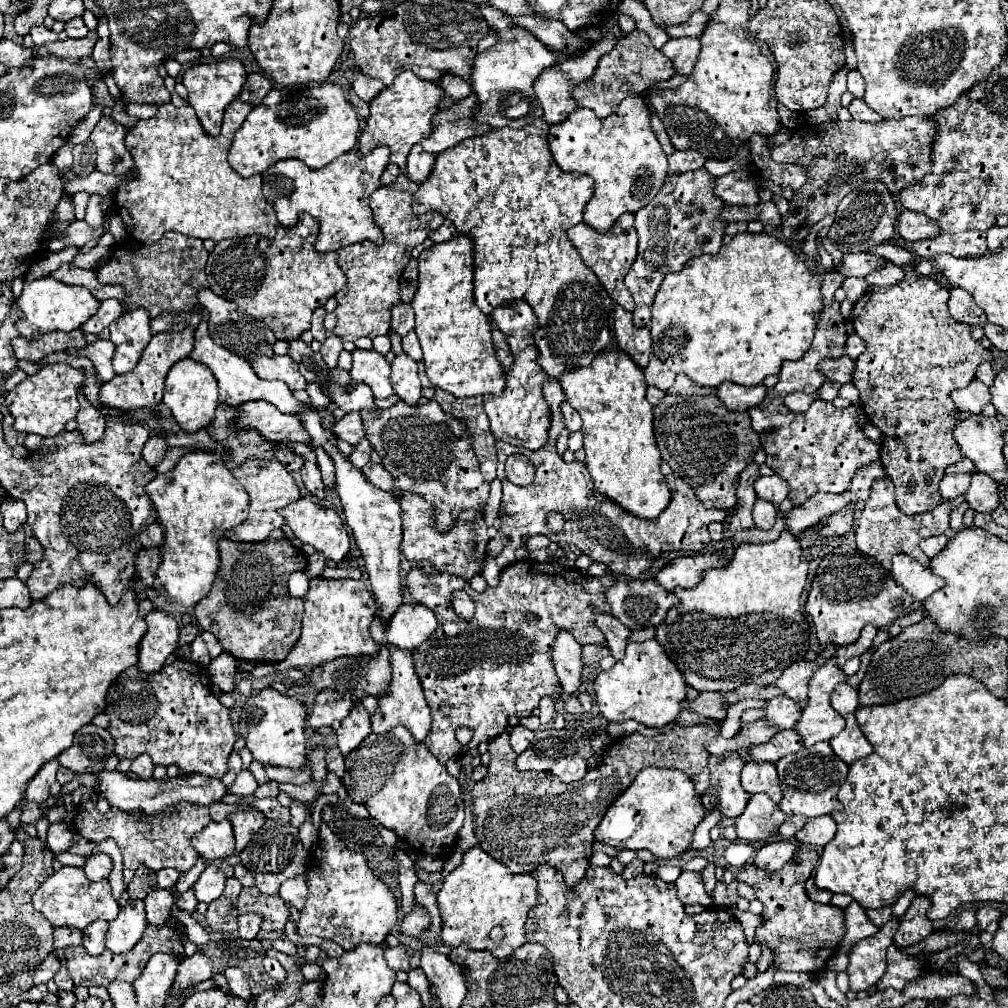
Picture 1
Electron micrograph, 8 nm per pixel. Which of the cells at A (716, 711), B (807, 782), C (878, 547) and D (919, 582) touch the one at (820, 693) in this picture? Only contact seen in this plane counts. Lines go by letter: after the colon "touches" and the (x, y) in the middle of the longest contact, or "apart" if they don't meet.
A: apart
B: touches (816, 743)
C: apart
D: apart

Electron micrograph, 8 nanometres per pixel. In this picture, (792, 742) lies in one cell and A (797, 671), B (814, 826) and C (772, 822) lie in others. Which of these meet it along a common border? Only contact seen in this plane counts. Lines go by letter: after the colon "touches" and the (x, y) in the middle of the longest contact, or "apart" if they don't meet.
A: apart
B: apart
C: apart

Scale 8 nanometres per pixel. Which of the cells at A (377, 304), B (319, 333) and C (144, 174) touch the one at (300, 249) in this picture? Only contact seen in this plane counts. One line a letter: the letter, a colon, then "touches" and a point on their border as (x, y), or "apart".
A: touches (343, 273)
B: touches (312, 316)
C: touches (246, 236)

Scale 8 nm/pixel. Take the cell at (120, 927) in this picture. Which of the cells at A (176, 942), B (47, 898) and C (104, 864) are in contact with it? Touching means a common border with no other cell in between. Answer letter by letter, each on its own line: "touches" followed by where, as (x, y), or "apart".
A: touches (131, 947)
B: touches (116, 916)
C: apart

